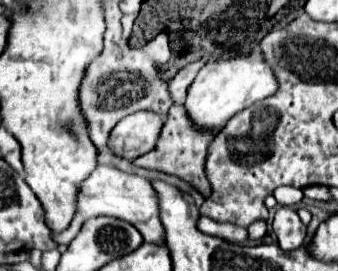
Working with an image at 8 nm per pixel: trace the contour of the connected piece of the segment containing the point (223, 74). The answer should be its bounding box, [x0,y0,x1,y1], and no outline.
[185,48,277,130]

